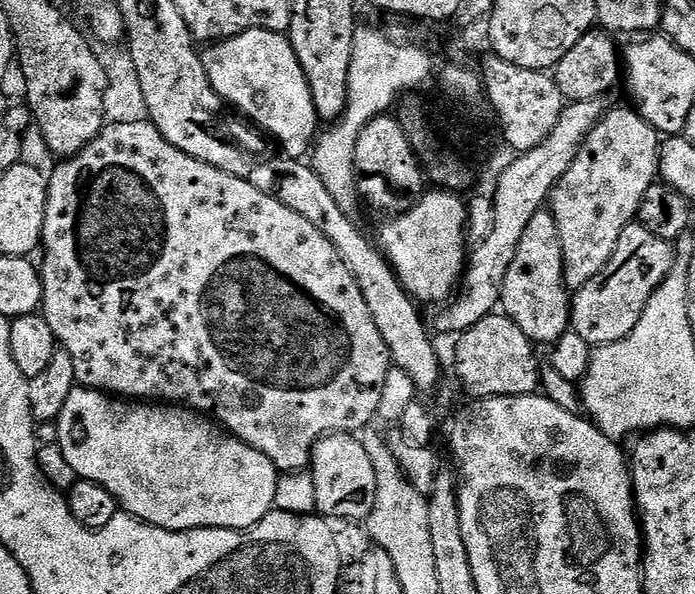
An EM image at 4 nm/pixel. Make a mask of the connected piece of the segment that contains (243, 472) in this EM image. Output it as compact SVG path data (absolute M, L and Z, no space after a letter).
M77 386L69 394L66 404L62 406L59 419L55 421L54 427L56 427L56 436L60 439L60 452L64 455L65 462L77 472L75 475L79 479L89 480L105 488L127 515L136 517L143 524L153 524L155 528L165 528L171 532L189 532L195 528L247 530L254 527L258 522L262 522L262 518L266 518L266 514L273 511L275 488L278 486L281 477L281 473L274 466L274 462L270 462L270 458L266 458L266 454L246 446L235 436L226 434L215 420L194 412L190 408L165 406L160 402L129 402L127 399L117 398L107 392L96 392L92 388Z

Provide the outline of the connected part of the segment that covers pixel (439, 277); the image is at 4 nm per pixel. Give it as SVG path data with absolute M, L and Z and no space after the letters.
M428 190L425 191L424 195L412 205L411 208L406 212L400 213L399 216L391 217L387 222L380 228L380 240L378 239L378 247L381 252L384 253L384 257L388 259L389 264L391 264L393 270L396 271L396 277L400 280L400 284L405 290L408 291L408 295L412 297L413 300L419 302L421 305L424 304L436 304L435 306L440 306L445 303L457 291L458 285L463 277L464 270L466 267L466 248L464 252L464 228L466 232L466 225L468 224L468 209L466 207L465 201L460 201L455 191L452 190Z

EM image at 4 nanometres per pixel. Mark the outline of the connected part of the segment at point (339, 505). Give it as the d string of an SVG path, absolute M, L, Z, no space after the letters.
M353 433L324 436L312 448L310 473L314 482L316 510L329 521L364 522L375 506L376 472Z

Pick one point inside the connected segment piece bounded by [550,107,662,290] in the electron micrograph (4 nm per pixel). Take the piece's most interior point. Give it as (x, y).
(602, 191)

